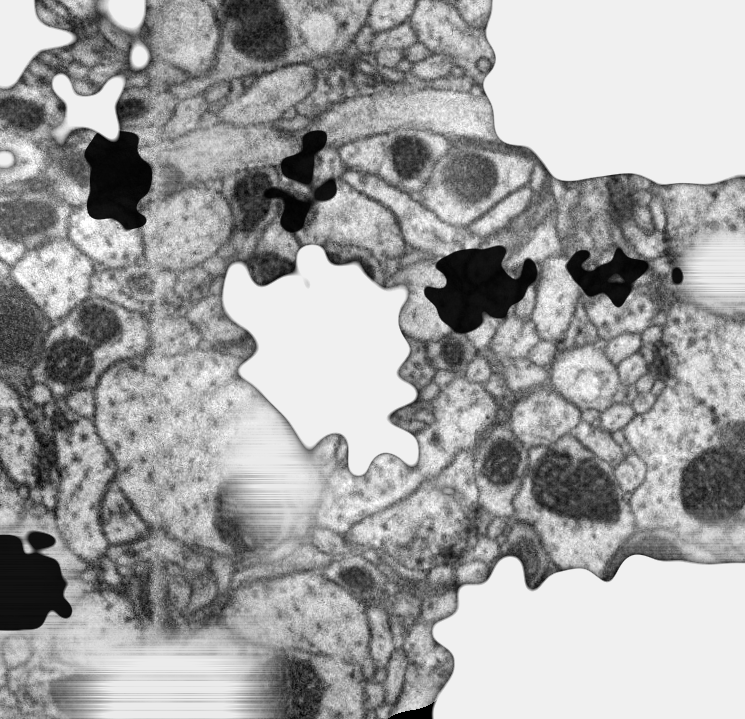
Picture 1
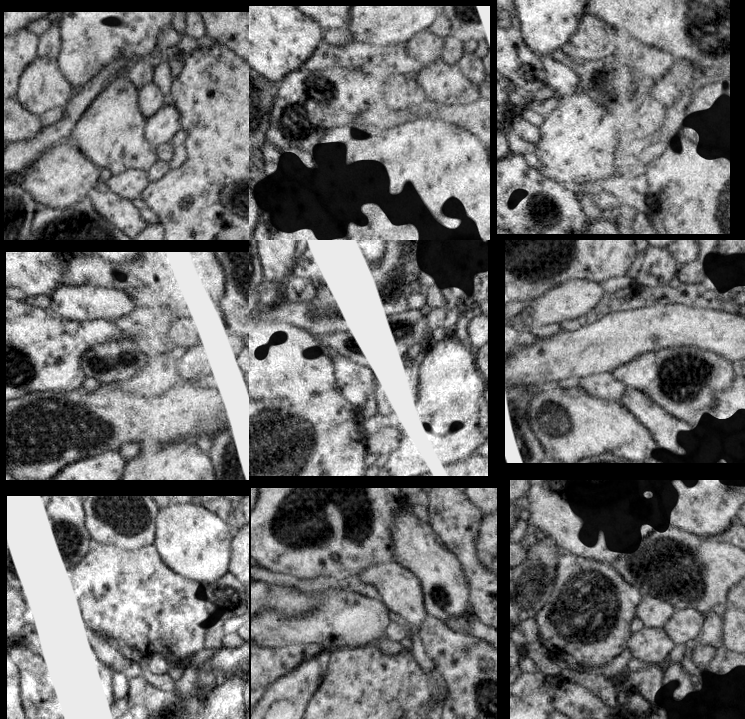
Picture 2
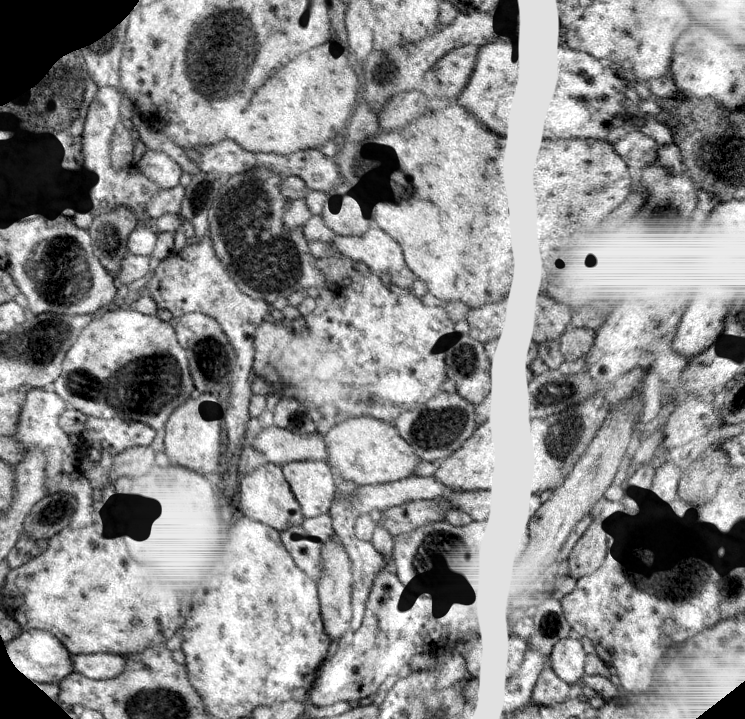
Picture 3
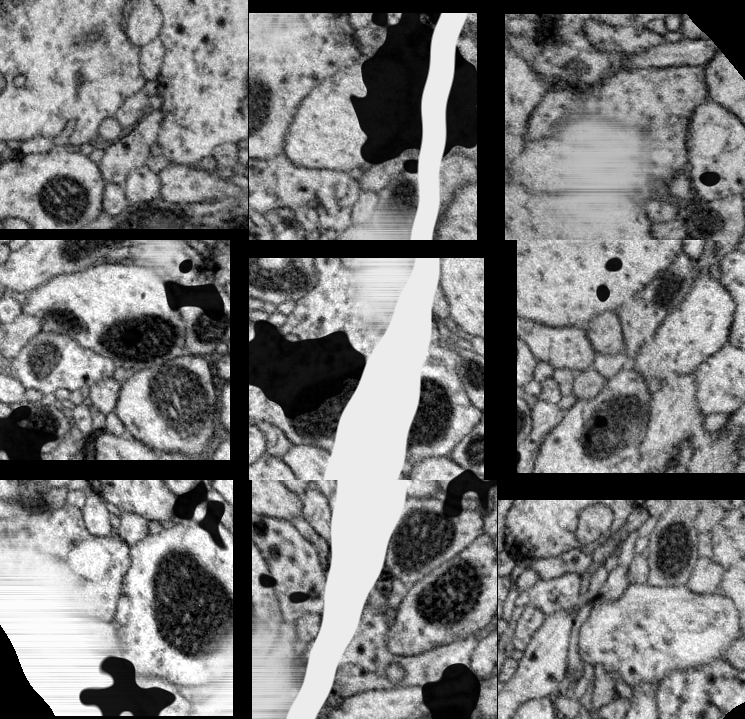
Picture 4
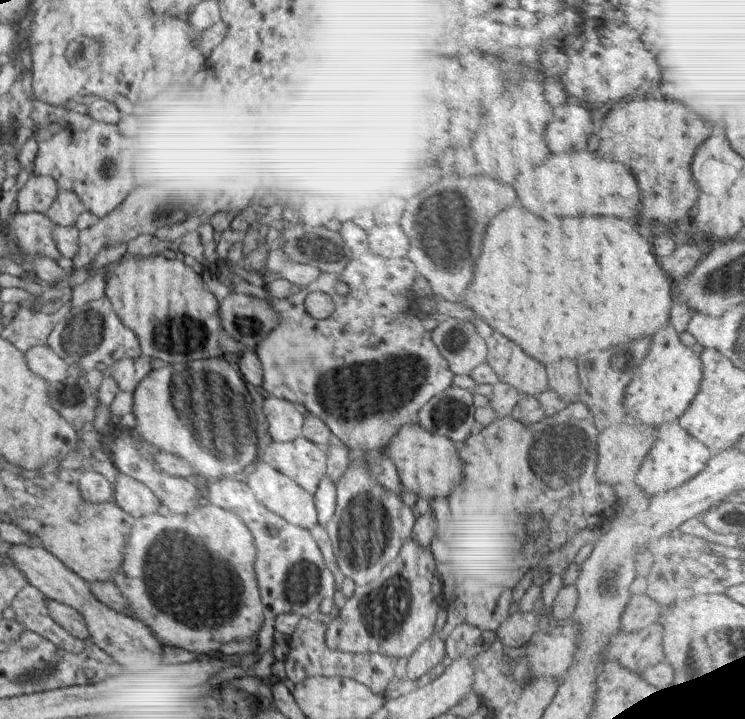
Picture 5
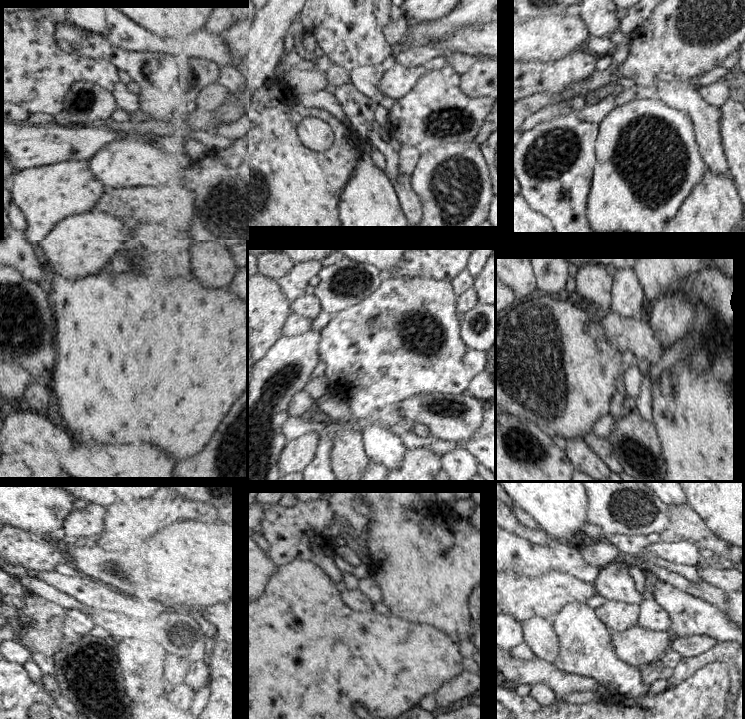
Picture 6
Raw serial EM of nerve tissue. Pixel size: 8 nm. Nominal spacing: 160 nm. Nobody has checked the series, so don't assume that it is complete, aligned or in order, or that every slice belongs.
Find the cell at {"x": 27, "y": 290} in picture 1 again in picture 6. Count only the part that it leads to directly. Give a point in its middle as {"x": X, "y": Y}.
{"x": 50, "y": 192}

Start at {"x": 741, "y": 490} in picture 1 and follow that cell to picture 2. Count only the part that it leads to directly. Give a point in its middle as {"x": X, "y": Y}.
{"x": 246, "y": 120}

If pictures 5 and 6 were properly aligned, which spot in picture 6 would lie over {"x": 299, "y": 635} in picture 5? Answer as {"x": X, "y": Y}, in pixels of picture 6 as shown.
{"x": 566, "y": 107}

